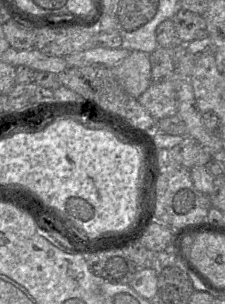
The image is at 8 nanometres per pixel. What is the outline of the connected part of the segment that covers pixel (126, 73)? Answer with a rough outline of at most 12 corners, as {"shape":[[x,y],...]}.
{"shape":[[131,51],[112,70],[129,97],[152,83],[149,54]]}

